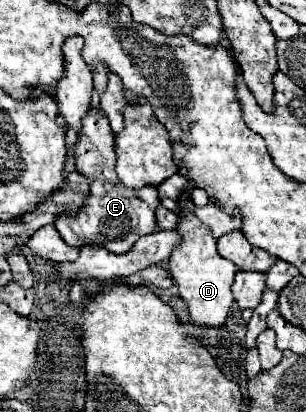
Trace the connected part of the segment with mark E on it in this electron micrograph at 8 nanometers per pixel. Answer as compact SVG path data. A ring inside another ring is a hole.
M99 108L89 110L83 116L79 138L75 144L75 168L79 174L87 176L91 182L91 194L87 198L87 206L79 210L79 214L59 214L55 220L55 228L59 230L61 238L71 246L101 246L109 252L123 254L131 250L137 238L143 234L151 234L157 230L155 224L155 208L159 206L159 196L155 190L155 200L147 198L141 200L141 190L131 190L119 182L115 174L115 146L113 146L113 132L107 122L107 116L101 114Z

